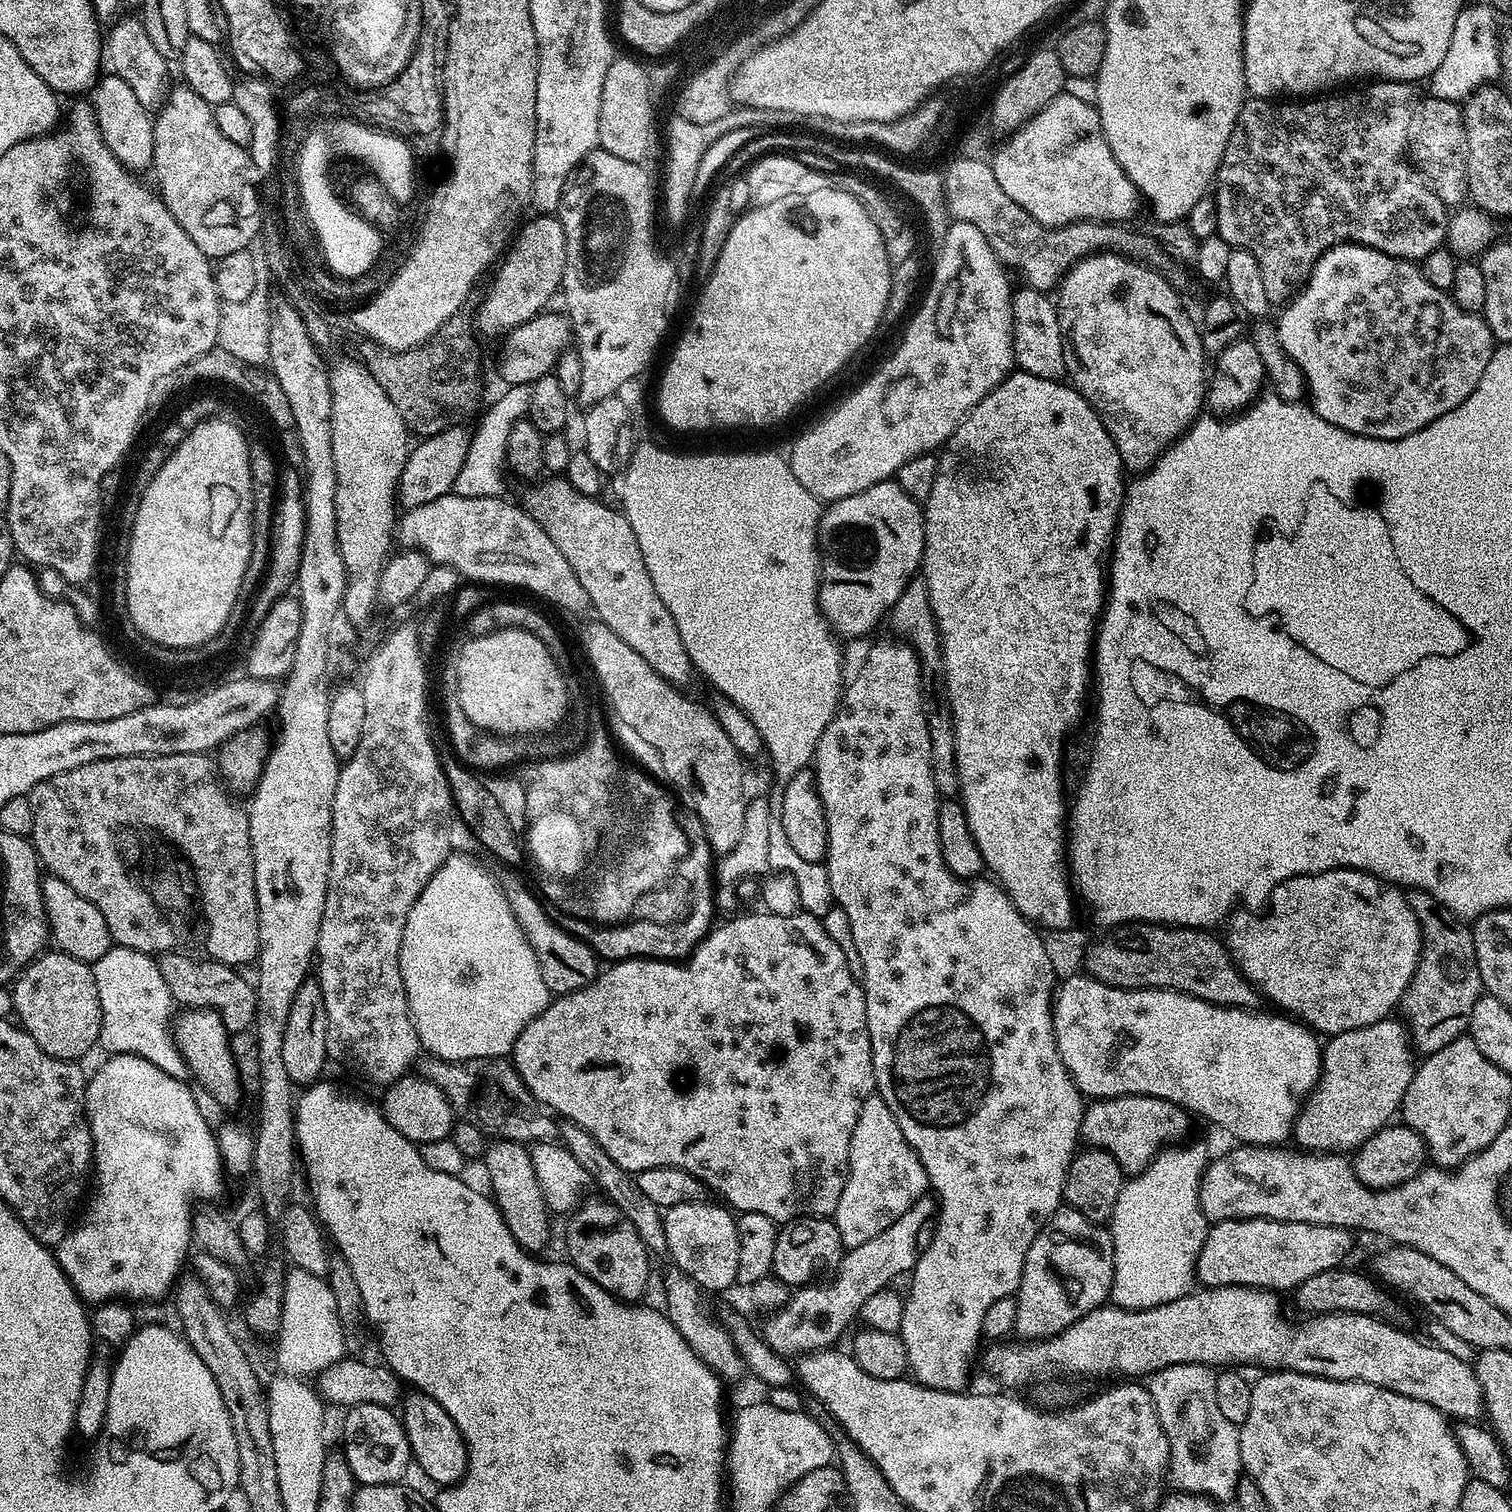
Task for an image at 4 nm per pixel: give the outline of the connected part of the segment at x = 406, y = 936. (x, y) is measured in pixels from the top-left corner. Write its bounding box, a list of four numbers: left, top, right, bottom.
[400,862,546,1060]

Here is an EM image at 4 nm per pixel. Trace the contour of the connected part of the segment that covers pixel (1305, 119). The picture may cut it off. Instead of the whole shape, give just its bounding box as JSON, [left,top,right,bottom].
[1214,80,1449,306]

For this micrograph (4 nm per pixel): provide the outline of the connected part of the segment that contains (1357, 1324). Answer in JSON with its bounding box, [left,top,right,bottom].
[982,1286,1485,1422]

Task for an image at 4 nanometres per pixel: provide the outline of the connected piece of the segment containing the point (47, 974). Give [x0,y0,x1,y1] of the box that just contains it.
[11,950,103,1061]

